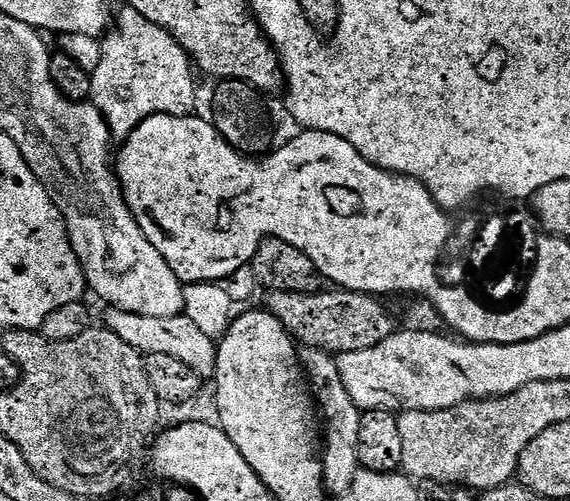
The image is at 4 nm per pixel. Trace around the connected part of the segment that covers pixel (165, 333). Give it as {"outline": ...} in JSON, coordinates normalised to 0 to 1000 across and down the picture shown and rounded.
{"outline":[[[209,615],[188,621],[184,653],[191,655],[204,675],[225,683],[240,703],[251,707],[295,707],[295,715],[311,715],[356,754],[374,752],[382,741],[382,687],[377,673],[358,667],[344,653],[344,643],[332,639],[325,627],[302,635],[260,635],[246,627],[219,623]]]}

